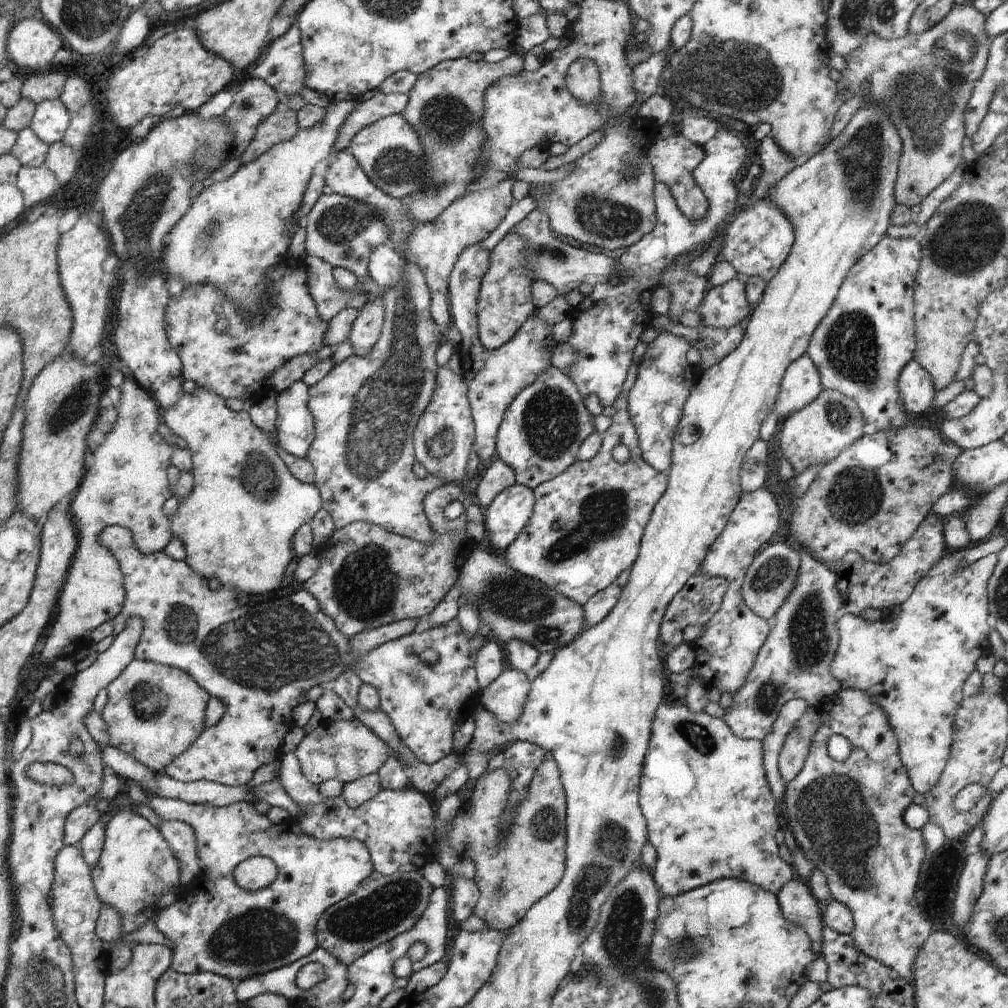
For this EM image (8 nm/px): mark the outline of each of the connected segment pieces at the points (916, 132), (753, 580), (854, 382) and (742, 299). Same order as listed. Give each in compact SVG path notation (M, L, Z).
M955 4L942 22L926 32L884 40L870 30L862 46L858 46L845 58L846 66L842 68L842 76L836 82L838 92L847 90L845 100L850 100L860 88L864 88L866 94L860 106L876 102L884 108L902 139L902 154L894 185L894 196L898 204L904 204L910 209L919 205L934 188L940 186L956 170L956 167L964 164L962 142L966 137L966 106L976 83L984 74L989 57L986 18L987 16L978 12L972 5Z
M778 542L766 546L754 557L746 572L741 590L742 600L760 618L764 618L766 621L768 618L774 618L774 614L786 602L786 596L792 592L792 588L796 584L798 568L800 568L800 556L793 544Z
M886 235L870 252L850 268L826 316L812 333L807 355L818 369L823 389L841 392L858 404L864 424L870 431L902 428L908 420L898 390L902 368L914 358L914 285L920 266L921 246L918 239L890 238Z
M738 279L712 287L696 308L702 325L714 328L732 328L748 316L750 304L746 300L745 284Z

